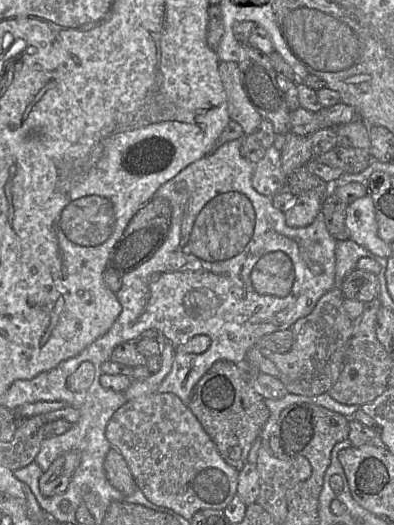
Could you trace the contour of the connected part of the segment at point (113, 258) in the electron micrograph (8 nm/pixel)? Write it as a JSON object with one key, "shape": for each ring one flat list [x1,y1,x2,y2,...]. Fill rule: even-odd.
{"shape":[[153,196,128,223,110,252,107,268,123,276,145,263,164,244,171,228,171,220,172,208,170,203,166,199]]}

